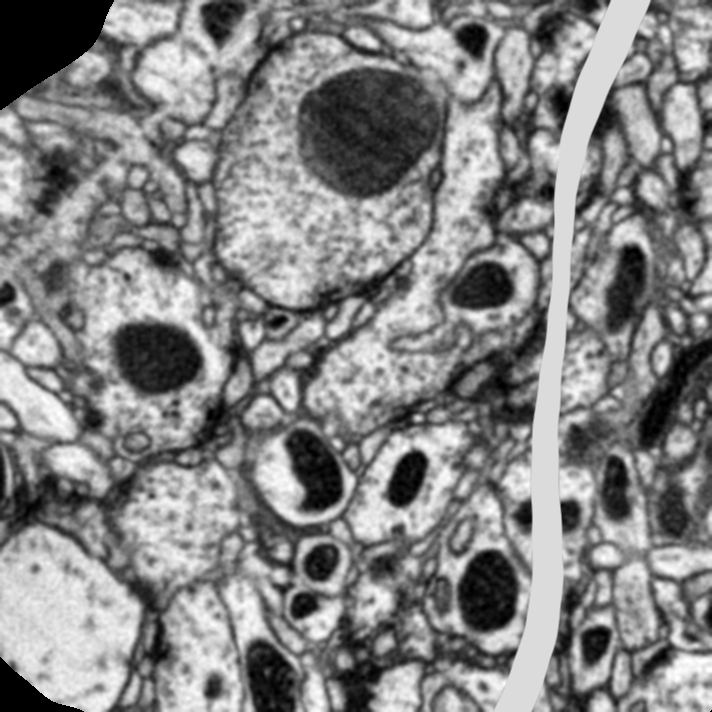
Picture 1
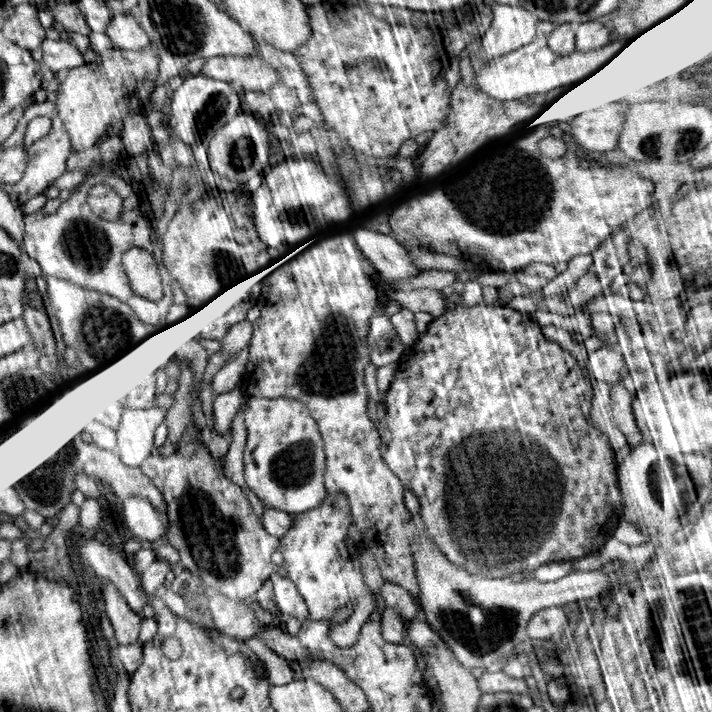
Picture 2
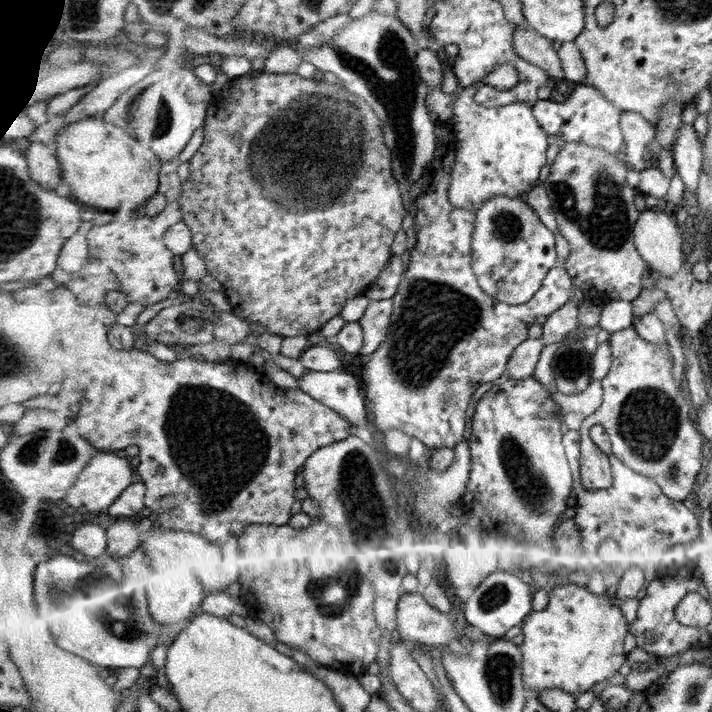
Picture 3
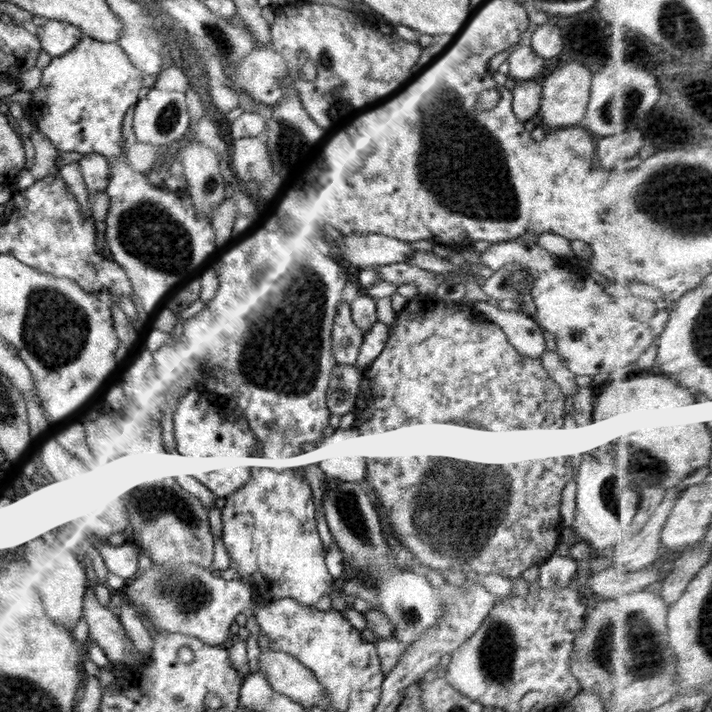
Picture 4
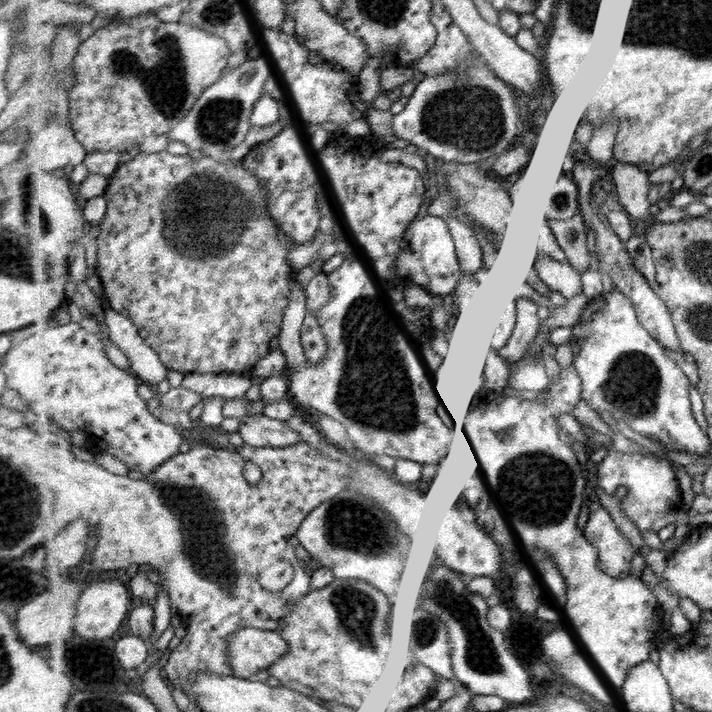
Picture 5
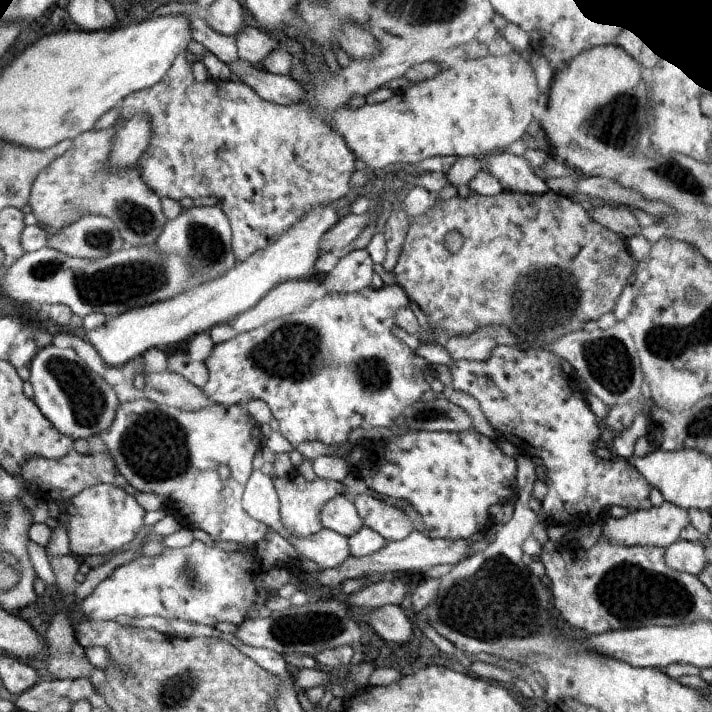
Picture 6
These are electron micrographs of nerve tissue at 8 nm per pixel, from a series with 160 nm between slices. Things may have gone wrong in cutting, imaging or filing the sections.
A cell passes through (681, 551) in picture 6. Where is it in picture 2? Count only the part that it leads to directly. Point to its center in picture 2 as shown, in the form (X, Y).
(303, 706)

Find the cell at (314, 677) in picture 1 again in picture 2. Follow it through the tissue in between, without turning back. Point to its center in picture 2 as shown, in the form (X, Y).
(127, 35)

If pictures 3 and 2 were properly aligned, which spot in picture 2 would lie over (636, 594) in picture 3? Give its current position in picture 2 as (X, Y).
(66, 159)

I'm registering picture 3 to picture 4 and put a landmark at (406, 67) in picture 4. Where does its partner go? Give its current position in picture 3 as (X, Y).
(255, 583)

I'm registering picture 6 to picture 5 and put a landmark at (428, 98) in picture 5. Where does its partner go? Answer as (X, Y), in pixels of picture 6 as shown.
(523, 577)

